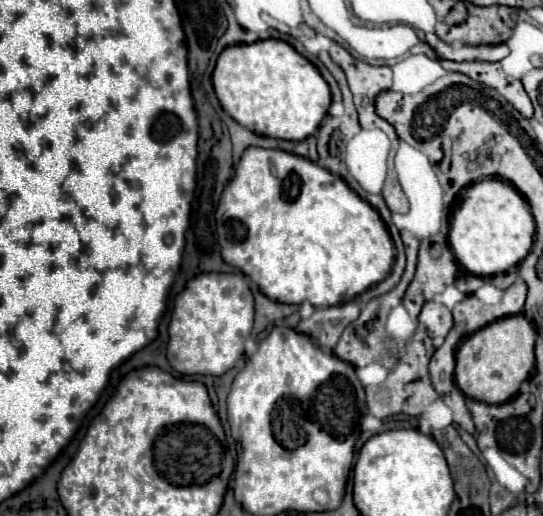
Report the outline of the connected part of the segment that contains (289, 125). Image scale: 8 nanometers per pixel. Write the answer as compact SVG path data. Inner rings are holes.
M278 38L252 44L234 44L220 52L212 72L212 86L220 106L248 130L282 138L304 140L314 134L330 106L330 88L318 68Z

